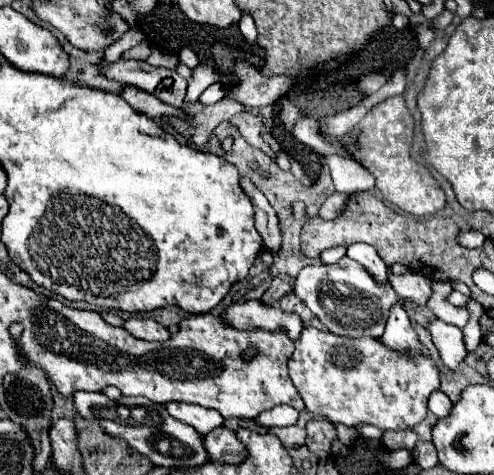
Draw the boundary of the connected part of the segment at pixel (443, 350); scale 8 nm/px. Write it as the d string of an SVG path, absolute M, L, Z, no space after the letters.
M434 320L428 326L428 330L432 334L432 342L440 354L444 368L456 370L462 364L462 360L468 356L462 330L454 324L446 324L442 320Z

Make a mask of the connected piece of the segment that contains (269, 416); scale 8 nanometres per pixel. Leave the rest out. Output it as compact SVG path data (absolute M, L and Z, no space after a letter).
M276 406L268 412L262 412L254 422L258 426L290 426L290 424L296 424L298 420L298 412L292 408L292 406Z

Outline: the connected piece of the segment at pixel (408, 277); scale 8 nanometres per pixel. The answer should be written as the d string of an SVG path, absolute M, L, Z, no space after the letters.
M406 272L402 276L390 274L390 284L400 298L406 298L416 306L426 306L432 296L432 280L416 272Z

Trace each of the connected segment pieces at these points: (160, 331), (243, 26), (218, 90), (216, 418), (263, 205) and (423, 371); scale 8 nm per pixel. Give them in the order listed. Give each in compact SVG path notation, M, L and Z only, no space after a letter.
M128 318L122 328L140 340L166 340L170 336L168 330L152 318Z
M242 14L242 20L240 20L240 32L242 36L248 40L248 42L256 42L256 26L254 26L254 20L250 14Z
M216 82L216 84L208 86L208 88L202 92L200 102L202 102L202 104L214 104L214 102L222 100L224 96L226 96L226 88L224 88L220 82Z
M168 402L166 410L172 418L192 426L198 434L208 434L210 430L224 424L224 418L216 410L208 410L196 404L182 404L182 402Z
M240 176L240 188L254 204L256 228L260 230L260 236L264 238L264 246L278 250L282 238L280 238L280 228L278 228L278 218L276 218L274 208L268 204L266 196L252 184L252 180L248 176Z
M304 328L294 354L288 358L288 372L298 388L304 410L314 418L346 426L372 424L380 430L410 430L428 414L428 398L440 386L438 368L424 356L416 362L396 358L382 348L378 338L340 338L318 328Z

